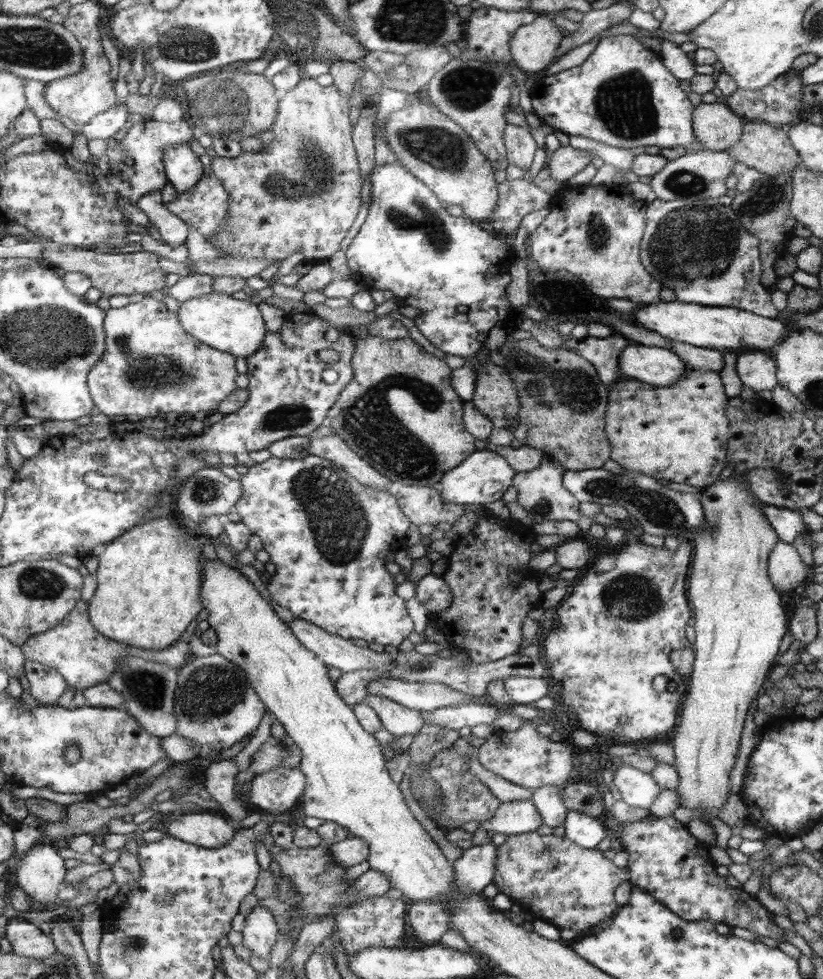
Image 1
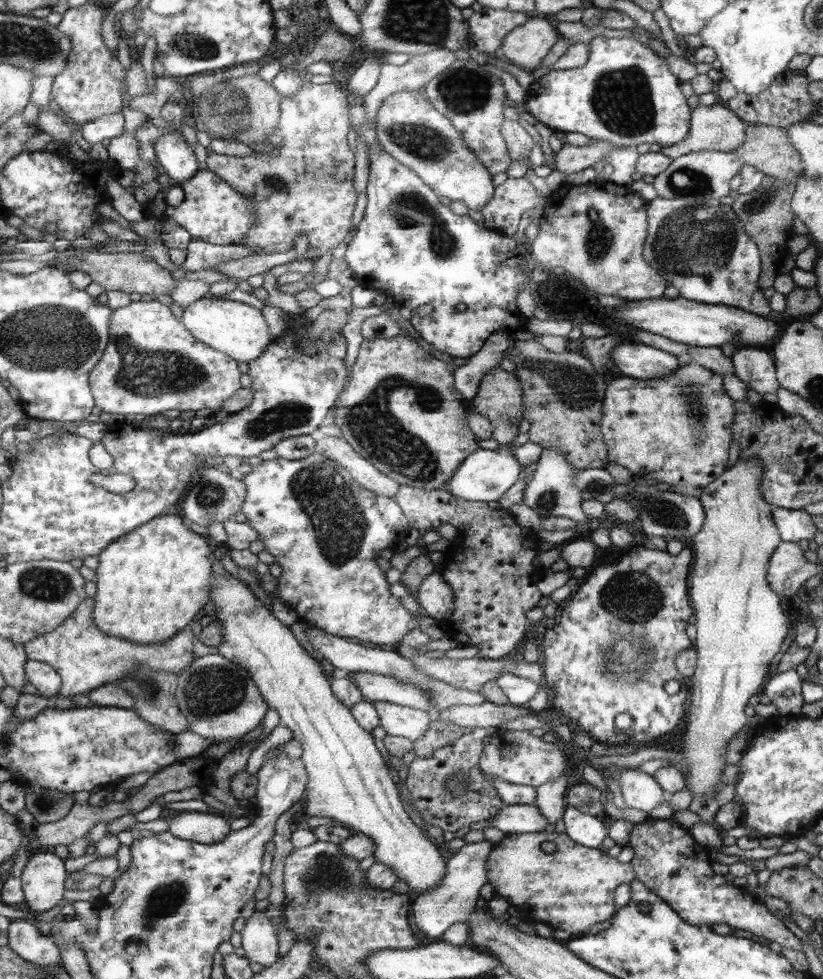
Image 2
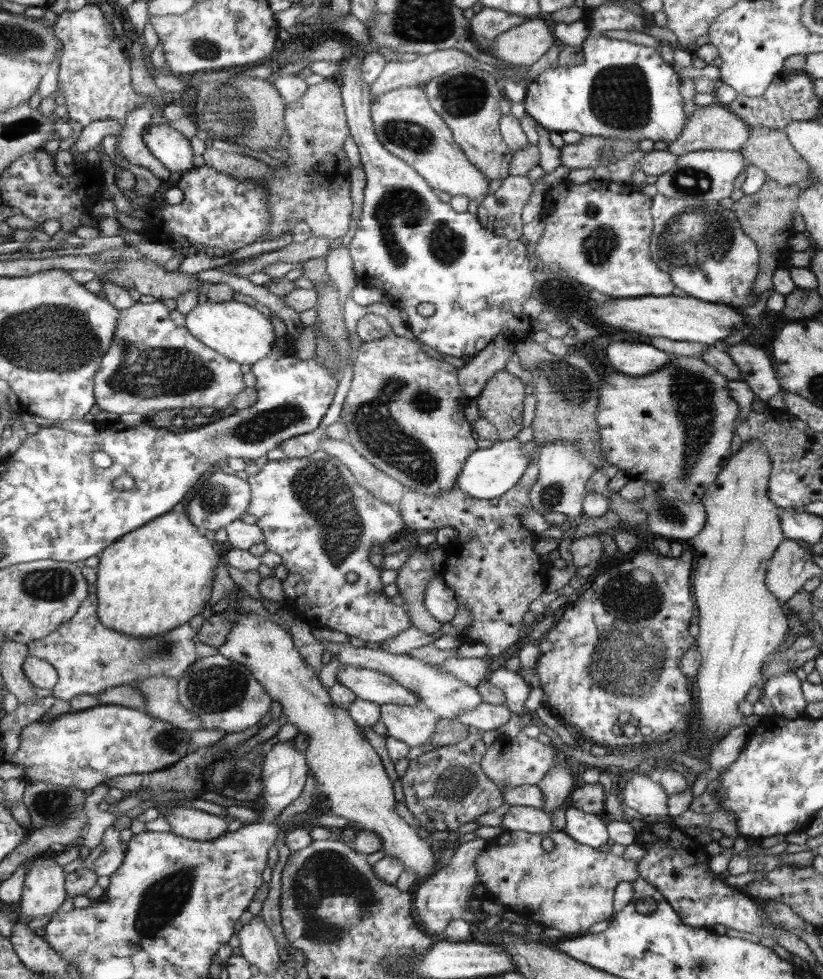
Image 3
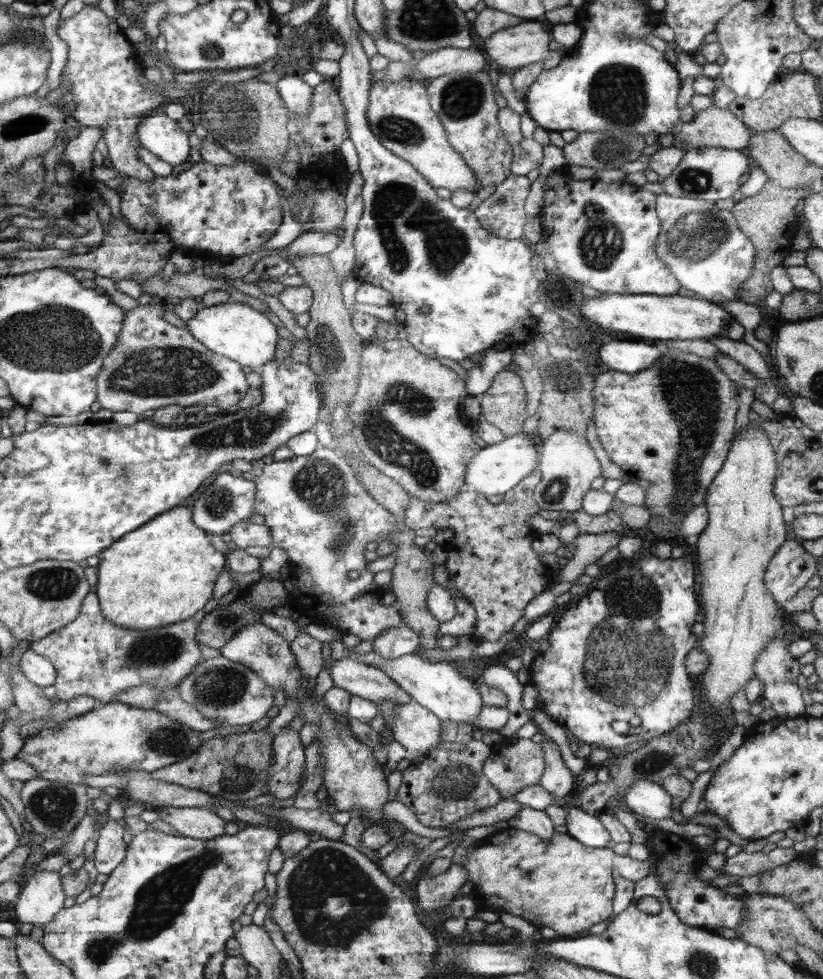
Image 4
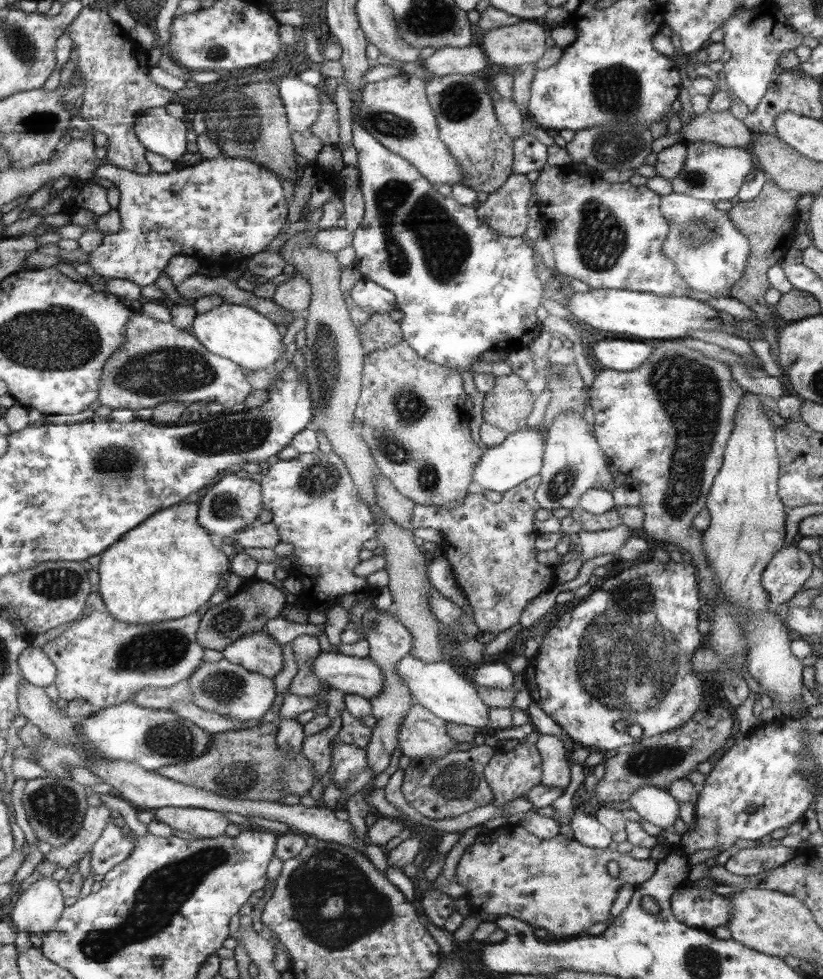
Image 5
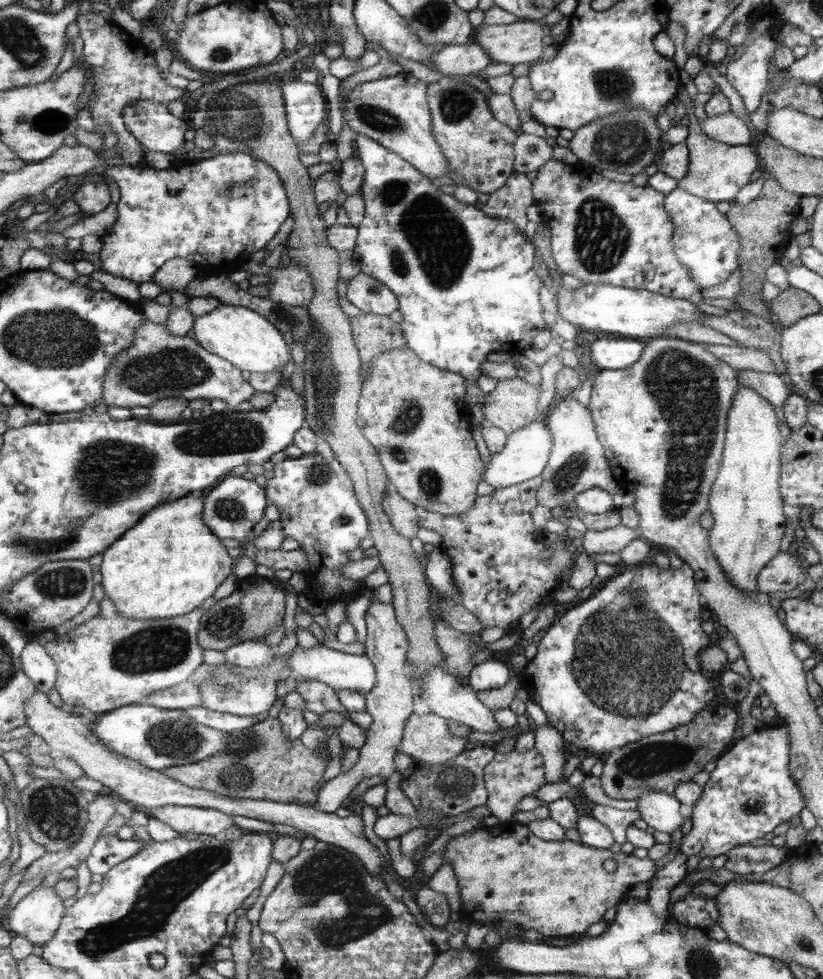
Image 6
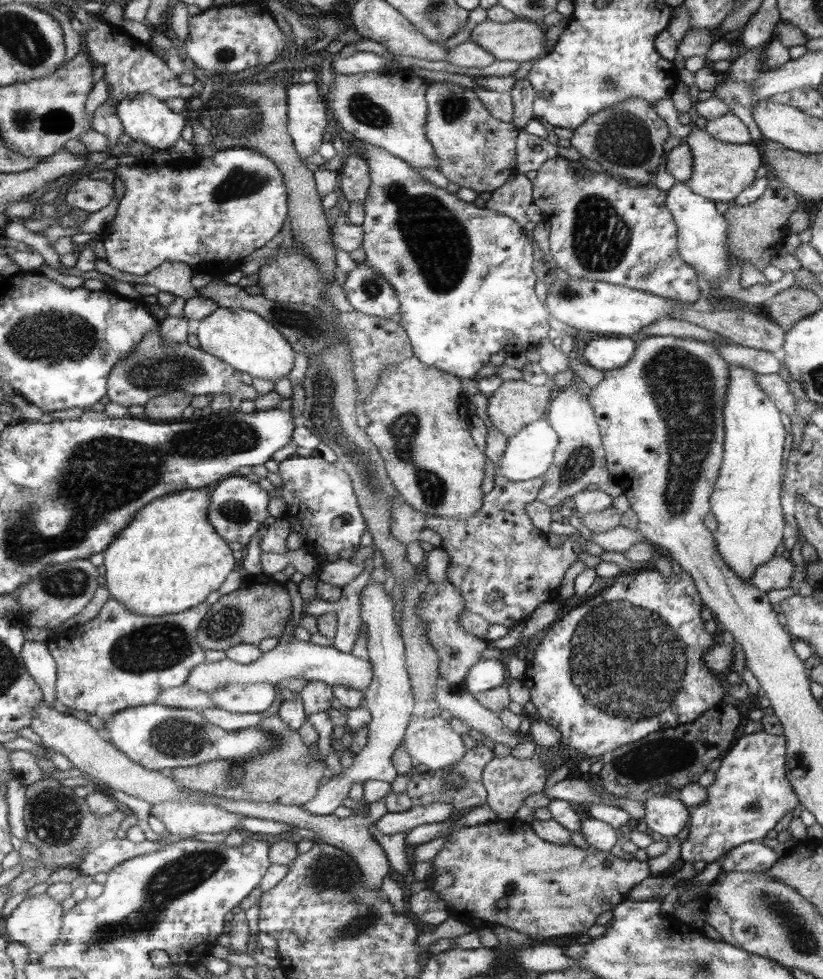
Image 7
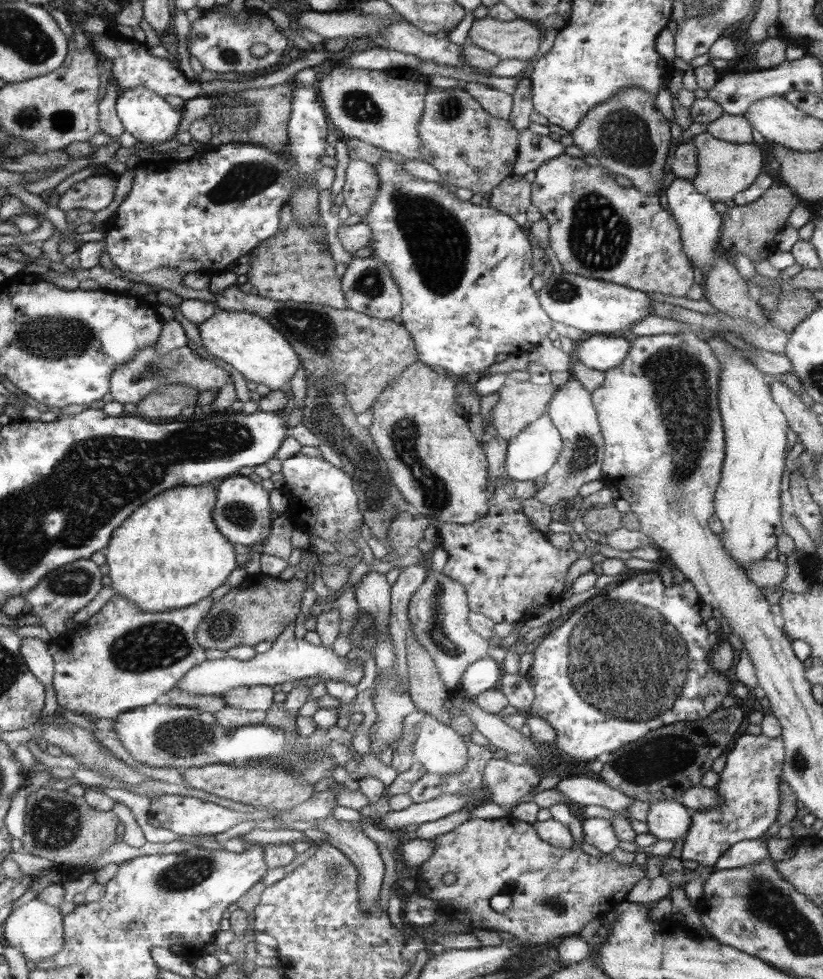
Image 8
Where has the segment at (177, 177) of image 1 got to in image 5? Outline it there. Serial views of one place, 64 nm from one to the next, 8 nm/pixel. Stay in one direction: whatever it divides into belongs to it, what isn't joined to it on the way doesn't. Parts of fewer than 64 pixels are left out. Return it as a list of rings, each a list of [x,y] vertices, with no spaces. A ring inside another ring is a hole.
[[[164,107],[144,110],[135,121],[134,133],[138,140],[150,150],[175,163],[186,152],[186,124],[181,119],[173,118]]]

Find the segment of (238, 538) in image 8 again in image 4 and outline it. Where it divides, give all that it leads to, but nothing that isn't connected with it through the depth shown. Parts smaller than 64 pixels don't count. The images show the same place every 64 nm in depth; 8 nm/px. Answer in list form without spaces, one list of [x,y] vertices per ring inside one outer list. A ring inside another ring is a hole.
[[[222,472],[215,477],[215,480],[212,480],[211,484],[206,484],[201,493],[191,502],[194,522],[199,528],[212,535],[228,534],[236,525],[249,521],[252,516],[252,508],[257,506],[256,495],[255,482]]]

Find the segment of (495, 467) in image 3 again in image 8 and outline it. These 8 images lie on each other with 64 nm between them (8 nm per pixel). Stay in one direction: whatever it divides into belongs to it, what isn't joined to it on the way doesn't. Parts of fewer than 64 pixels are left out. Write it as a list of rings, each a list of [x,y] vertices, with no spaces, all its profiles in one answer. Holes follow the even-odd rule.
[[[541,416],[540,420],[529,424],[519,435],[516,435],[514,439],[509,439],[508,442],[505,457],[507,476],[516,481],[540,481],[558,459],[563,440],[551,417]]]

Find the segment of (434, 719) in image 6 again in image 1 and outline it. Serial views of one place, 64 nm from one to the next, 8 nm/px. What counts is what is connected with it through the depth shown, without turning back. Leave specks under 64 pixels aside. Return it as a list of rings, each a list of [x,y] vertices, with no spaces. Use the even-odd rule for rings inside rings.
[[[366,693],[365,703],[376,711],[383,724],[383,729],[397,738],[406,734],[415,736],[426,723],[421,711],[406,708],[382,695]]]

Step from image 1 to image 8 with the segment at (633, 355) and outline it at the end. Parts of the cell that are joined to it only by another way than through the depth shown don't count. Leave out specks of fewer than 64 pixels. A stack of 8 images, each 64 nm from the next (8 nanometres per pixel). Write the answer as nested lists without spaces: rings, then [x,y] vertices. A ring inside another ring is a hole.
[[[593,334],[587,340],[579,340],[577,343],[575,343],[573,356],[576,360],[582,362],[582,364],[588,366],[588,368],[601,371],[610,371],[612,368],[616,368],[619,366],[619,364],[623,363],[623,360],[627,358],[628,351],[630,350],[631,341],[624,337]]]

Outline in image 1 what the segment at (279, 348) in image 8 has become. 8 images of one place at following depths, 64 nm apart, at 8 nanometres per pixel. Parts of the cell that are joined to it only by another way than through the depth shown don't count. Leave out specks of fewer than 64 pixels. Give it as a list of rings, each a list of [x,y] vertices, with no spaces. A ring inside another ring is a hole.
[[[210,292],[204,296],[198,296],[179,303],[179,320],[183,327],[191,333],[196,340],[220,349],[220,352],[232,353],[238,360],[256,354],[266,340],[266,328],[262,314],[258,312],[256,302],[250,304],[244,300],[236,300],[232,295]]]

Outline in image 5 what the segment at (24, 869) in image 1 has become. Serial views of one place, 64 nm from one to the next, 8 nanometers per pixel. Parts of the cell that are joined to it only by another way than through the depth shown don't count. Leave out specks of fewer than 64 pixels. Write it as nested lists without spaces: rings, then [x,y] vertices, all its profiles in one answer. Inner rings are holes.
[[[51,876],[41,877],[20,893],[11,914],[20,931],[28,931],[42,938],[50,933],[63,916],[64,895],[58,881]]]

